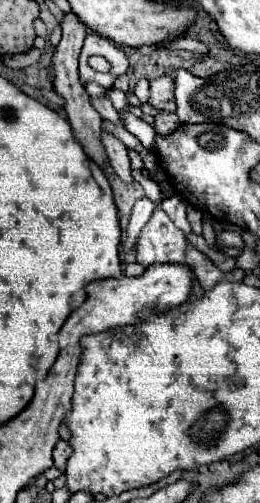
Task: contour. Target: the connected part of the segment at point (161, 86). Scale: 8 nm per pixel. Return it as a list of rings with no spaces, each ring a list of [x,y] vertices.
[[[158,77],[150,81],[150,105],[160,111],[176,111],[172,77]]]

